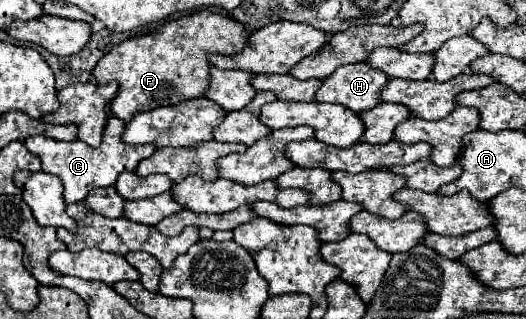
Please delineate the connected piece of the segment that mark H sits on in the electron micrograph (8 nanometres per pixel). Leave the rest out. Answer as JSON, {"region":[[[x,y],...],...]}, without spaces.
{"region":[[[365,61],[343,65],[333,75],[323,79],[321,89],[317,91],[315,101],[339,103],[363,113],[381,103],[381,91],[385,89],[389,77],[367,65]]]}

